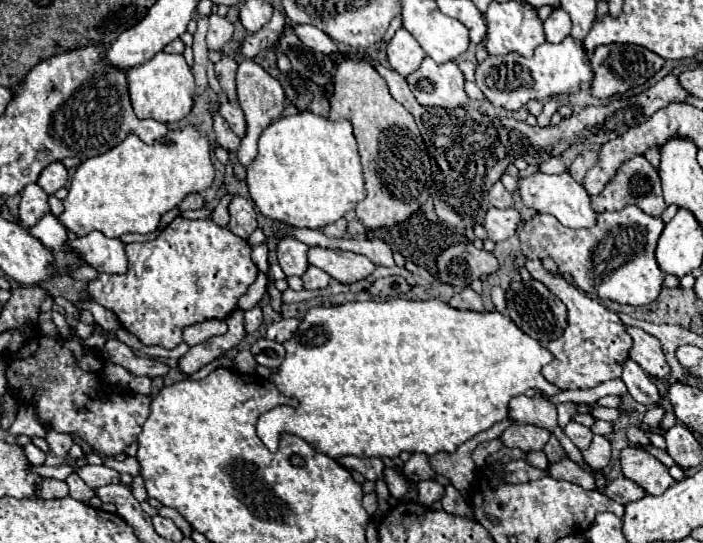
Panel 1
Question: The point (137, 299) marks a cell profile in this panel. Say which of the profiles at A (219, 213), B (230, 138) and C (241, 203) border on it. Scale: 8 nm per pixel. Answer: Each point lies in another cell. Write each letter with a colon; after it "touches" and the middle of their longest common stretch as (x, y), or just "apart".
A: touches (216, 223)
B: apart
C: touches (236, 234)

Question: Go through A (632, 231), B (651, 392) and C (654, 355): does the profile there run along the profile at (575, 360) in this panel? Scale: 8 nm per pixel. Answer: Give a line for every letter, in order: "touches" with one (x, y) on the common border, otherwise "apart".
A: touches (553, 261)
B: touches (622, 367)
C: touches (630, 338)

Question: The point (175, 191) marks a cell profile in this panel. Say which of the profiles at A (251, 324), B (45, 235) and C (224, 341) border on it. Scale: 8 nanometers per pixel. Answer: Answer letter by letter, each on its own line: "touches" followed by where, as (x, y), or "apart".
A: apart
B: touches (62, 223)
C: apart

